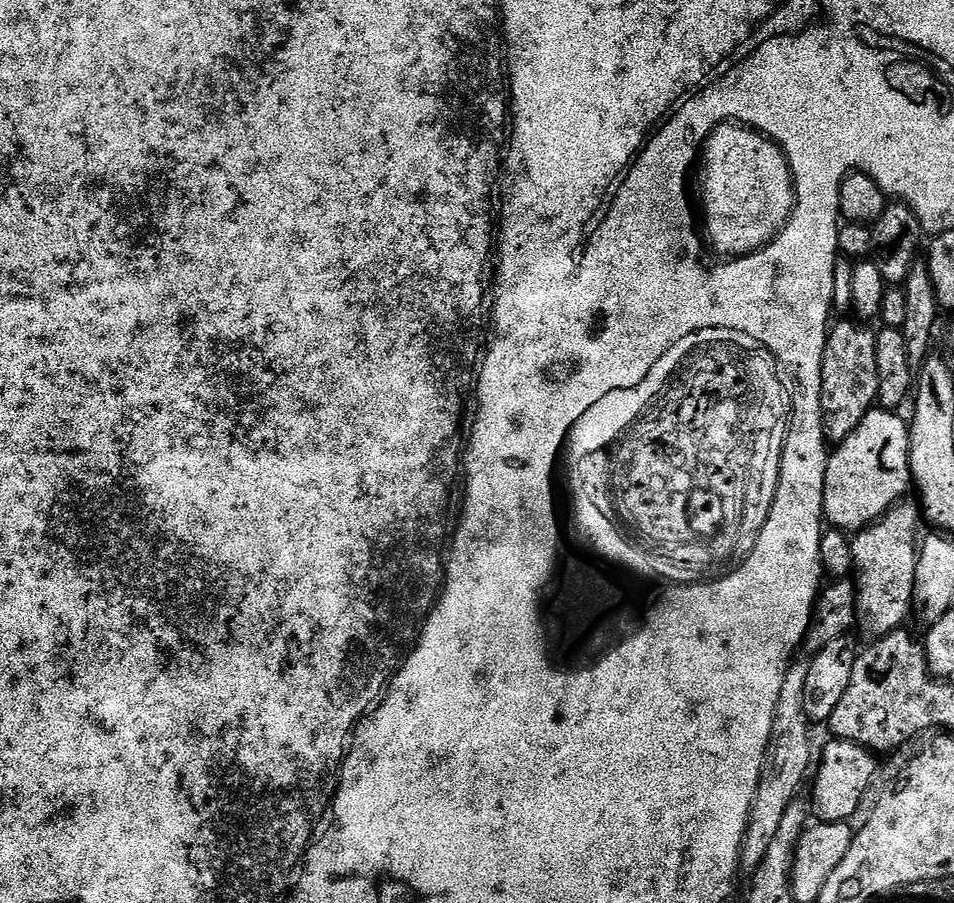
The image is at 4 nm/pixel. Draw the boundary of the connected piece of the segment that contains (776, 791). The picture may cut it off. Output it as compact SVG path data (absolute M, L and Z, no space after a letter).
M796 662L789 667L788 673L782 678L782 690L778 694L778 706L772 727L772 742L768 745L766 763L763 772L760 773L760 785L748 815L746 834L740 847L740 866L748 874L756 872L758 866L762 866L774 837L778 835L778 826L782 823L782 814L786 814L786 806L797 803L799 796L796 795L799 794L804 779L806 779L805 784L809 779L810 769L814 764L810 730L812 728L803 706L807 670L807 663Z

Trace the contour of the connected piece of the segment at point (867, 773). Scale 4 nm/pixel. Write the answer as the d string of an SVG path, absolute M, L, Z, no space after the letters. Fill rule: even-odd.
M829 739L824 753L819 753L818 767L814 772L812 784L812 800L810 799L810 812L819 823L843 824L851 821L852 815L860 808L872 779L876 776L876 760L869 749L856 744L853 740ZM820 764L820 769L819 768ZM816 776L816 781L815 780Z

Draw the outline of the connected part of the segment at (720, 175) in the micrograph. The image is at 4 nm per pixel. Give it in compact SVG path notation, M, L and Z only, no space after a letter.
M742 118L724 120L708 135L702 149L702 163L698 168L698 176L699 172L700 200L704 203L704 220L708 223L706 236L720 236L720 232L724 232L724 224L740 224L740 256L756 252L769 244L788 223L792 207L796 204L796 188L792 185L792 171L788 159L773 140L769 140L764 133L757 132L755 128L747 127Z

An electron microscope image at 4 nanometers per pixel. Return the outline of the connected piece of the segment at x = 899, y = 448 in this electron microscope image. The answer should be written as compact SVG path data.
M879 406L828 457L824 483L824 519L833 529L855 534L876 523L893 504L910 492L913 483L908 455L912 449L910 424L892 410Z

